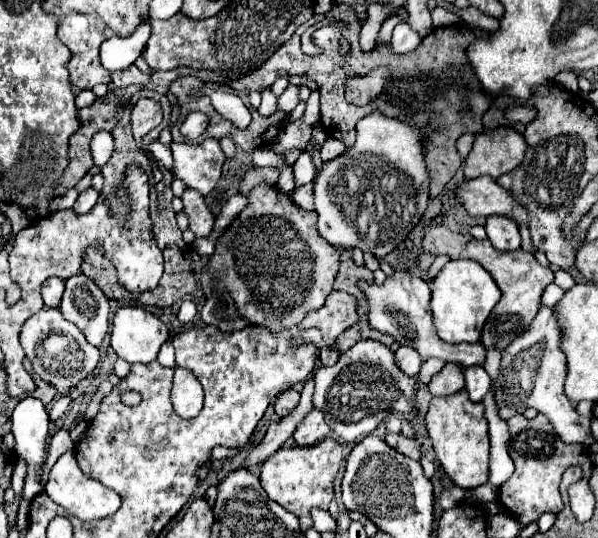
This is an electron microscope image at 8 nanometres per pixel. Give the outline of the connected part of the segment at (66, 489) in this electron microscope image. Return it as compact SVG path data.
M67 451L65 455L61 455L57 459L57 463L53 465L51 473L49 473L49 481L45 485L45 493L61 507L65 507L71 515L79 517L81 521L93 521L93 519L103 519L107 515L113 515L119 505L121 505L121 499L117 493L113 493L111 489L103 487L99 481L93 481L89 479L87 475L83 475L83 471L79 469L77 465L77 459L75 459L75 453L73 451Z

